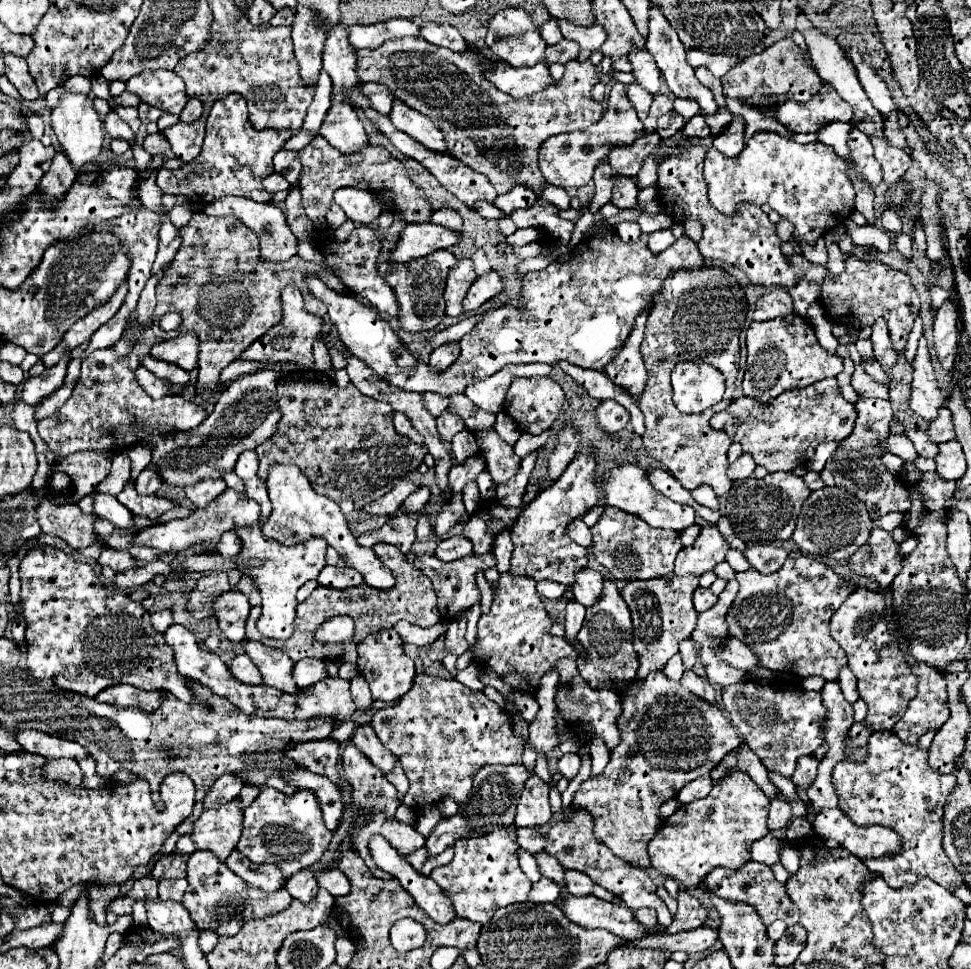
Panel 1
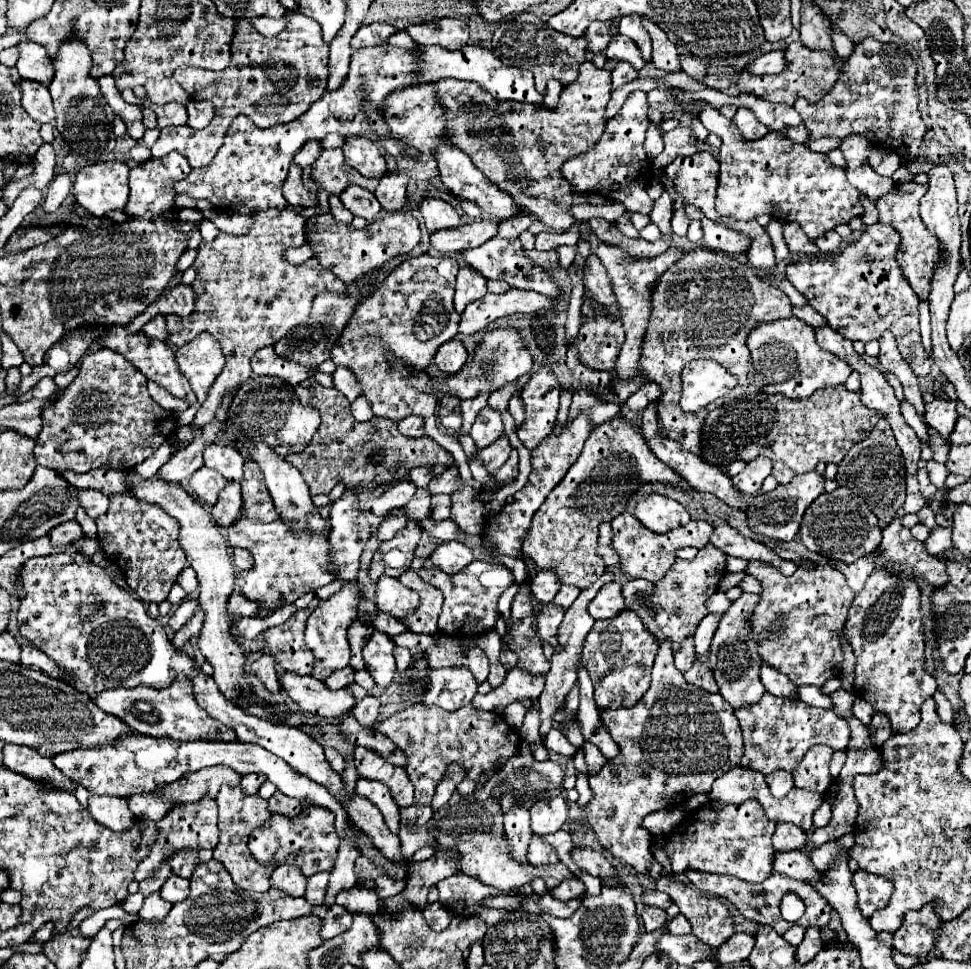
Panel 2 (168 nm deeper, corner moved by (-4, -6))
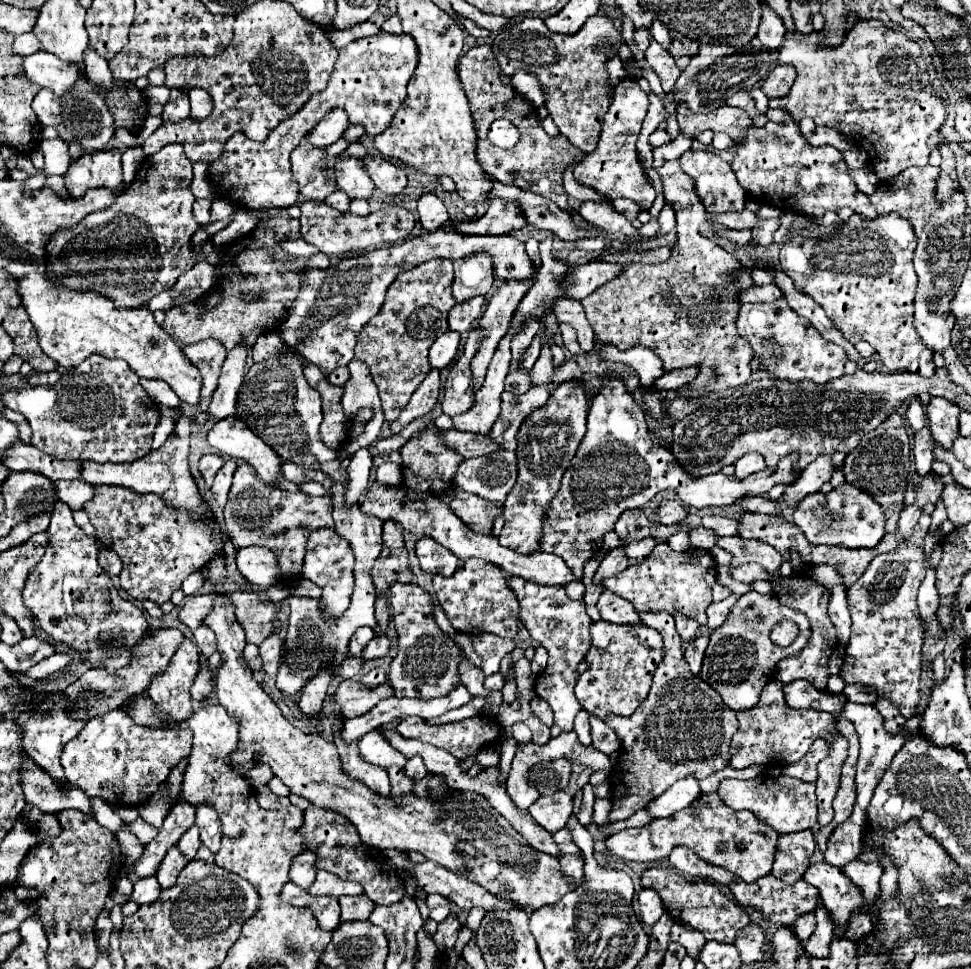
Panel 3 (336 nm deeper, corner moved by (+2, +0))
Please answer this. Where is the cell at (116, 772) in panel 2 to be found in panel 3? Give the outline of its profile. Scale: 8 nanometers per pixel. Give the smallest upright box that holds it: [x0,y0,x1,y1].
[61,710,191,806]

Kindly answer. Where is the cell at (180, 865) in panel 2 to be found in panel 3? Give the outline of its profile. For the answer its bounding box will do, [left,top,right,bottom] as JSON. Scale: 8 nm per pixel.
[177,826,201,860]

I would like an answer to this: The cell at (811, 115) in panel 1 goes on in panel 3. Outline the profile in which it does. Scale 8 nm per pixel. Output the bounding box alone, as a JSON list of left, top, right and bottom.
[770,20,947,180]

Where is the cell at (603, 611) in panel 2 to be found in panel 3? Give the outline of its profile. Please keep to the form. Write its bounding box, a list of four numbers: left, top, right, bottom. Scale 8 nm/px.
[597,590,639,626]

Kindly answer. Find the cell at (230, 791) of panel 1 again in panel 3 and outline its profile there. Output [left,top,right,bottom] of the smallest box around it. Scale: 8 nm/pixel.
[245,764,273,786]

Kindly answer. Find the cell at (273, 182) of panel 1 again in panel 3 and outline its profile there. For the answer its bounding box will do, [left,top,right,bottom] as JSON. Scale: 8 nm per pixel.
[291,138,337,200]

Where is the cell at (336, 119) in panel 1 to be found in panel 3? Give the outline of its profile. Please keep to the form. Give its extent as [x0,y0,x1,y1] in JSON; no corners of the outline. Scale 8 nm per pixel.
[363,156,407,196]

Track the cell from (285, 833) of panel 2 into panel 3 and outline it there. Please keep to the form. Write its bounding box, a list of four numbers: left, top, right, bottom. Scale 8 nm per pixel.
[301,806,403,906]

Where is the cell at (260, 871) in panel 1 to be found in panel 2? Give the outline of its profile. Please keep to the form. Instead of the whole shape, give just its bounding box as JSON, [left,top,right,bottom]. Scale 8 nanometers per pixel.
[269,866,307,896]

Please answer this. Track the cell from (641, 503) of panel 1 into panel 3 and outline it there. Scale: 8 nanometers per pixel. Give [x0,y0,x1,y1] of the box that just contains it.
[655,500,689,524]

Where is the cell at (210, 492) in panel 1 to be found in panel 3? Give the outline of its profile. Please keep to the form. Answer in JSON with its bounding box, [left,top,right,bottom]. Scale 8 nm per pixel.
[199,454,225,486]

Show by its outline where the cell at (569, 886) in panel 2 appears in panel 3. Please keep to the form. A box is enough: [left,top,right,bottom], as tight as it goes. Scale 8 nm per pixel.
[559,856,583,880]

